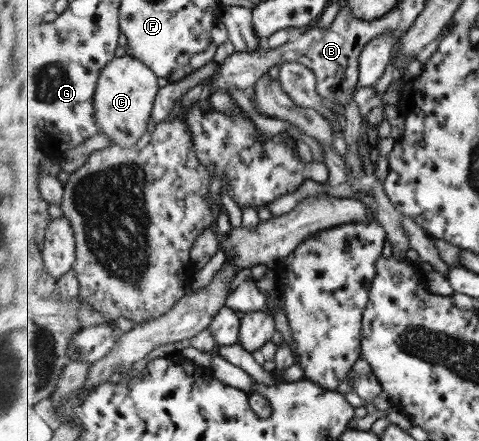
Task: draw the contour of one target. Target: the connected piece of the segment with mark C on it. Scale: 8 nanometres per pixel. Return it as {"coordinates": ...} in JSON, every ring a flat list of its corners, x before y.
{"coordinates":[[130,54,112,59,97,84,95,116,100,133,112,139,114,145,135,146,147,133,147,123,152,119,155,97,160,89,159,76,144,61]]}

